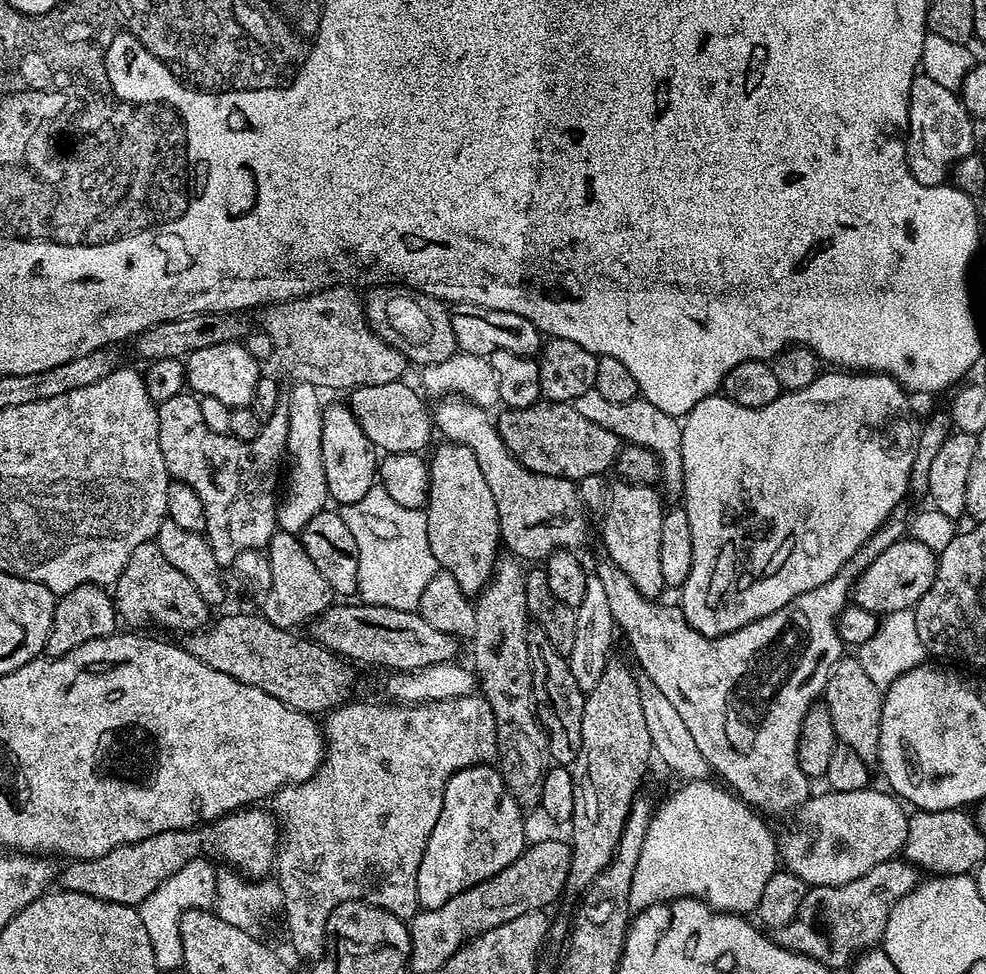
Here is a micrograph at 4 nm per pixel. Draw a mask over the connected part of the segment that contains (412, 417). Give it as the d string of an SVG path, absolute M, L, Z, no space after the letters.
M398 379L386 386L366 386L351 389L350 392L350 411L356 416L372 447L384 454L423 453L428 439L434 436L433 413L424 405L423 398L419 396L421 393L404 383L403 379Z

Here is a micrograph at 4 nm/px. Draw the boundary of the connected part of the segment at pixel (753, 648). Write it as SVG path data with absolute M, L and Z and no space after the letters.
M900 514L889 516L884 521L884 525L856 551L855 556L850 561L851 566L837 572L836 576L822 582L817 588L798 594L790 602L786 602L786 606L782 606L782 610L774 610L774 614L766 614L766 618L750 622L736 632L731 632L725 636L703 636L698 630L694 630L684 616L683 607L676 605L675 608L674 605L668 604L665 608L659 608L655 599L646 598L637 590L630 582L630 578L626 578L624 571L613 560L601 559L601 564L594 568L594 575L600 579L602 587L606 590L606 599L610 602L610 614L613 621L619 627L620 624L624 627L624 632L628 635L629 642L632 643L632 650L636 654L637 662L640 663L638 665L639 671L645 672L656 683L658 690L662 690L662 694L666 694L666 698L670 698L670 702L674 702L674 710L678 710L682 722L686 722L686 730L690 730L690 735L694 737L694 746L698 746L702 758L706 758L709 769L712 769L715 773L717 771L726 780L724 782L731 788L731 791L753 809L763 810L765 813L784 812L787 808L792 808L791 810L799 809L800 805L810 795L810 789L808 789L810 778L806 774L802 774L802 766L798 766L798 734L802 726L802 718L806 718L806 710L810 710L812 703L823 697L824 688L828 684L833 666L845 655L846 645L840 638L840 631L836 628L836 622L840 619L842 609L847 608L850 603L850 597L854 592L854 581L858 575L857 570L867 568L870 561L878 558L878 554L882 554L882 550L886 550L886 546L905 539L905 536L906 520L903 520Z

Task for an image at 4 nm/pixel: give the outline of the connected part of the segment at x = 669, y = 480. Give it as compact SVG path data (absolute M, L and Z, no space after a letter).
M595 390L582 394L574 401L574 406L582 418L610 430L621 441L638 446L646 446L660 459L662 488L665 493L679 497L684 491L684 467L682 466L682 424L679 419L666 410L658 410L649 400L635 398L622 402L610 402Z

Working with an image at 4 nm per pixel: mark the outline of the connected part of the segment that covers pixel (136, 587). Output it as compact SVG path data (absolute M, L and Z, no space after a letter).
M155 542L138 546L138 550L130 554L114 585L114 603L121 621L157 624L160 628L183 634L201 631L200 620L206 619L210 612L210 605L202 598L202 594L198 594L194 585L179 570L174 570L166 558L162 558L162 550L158 550Z

